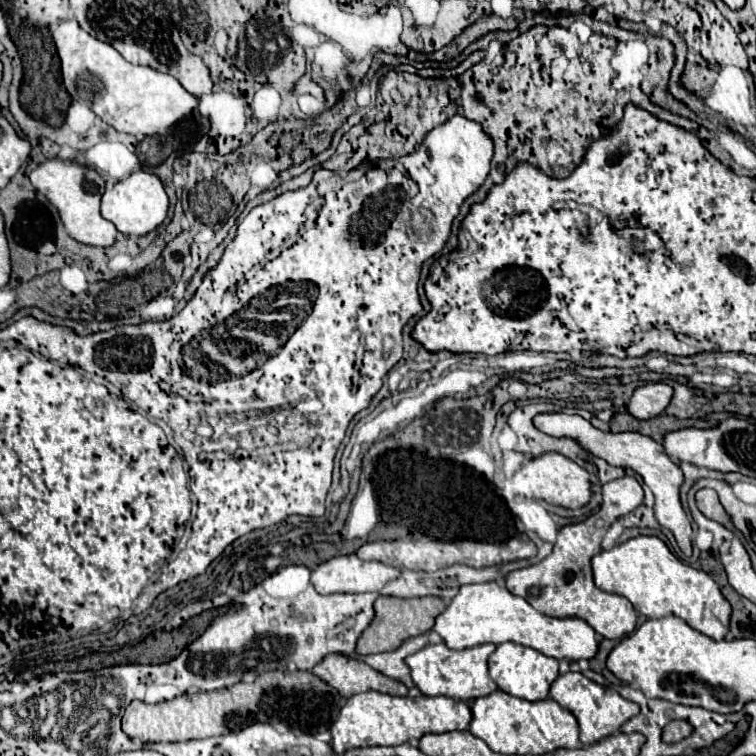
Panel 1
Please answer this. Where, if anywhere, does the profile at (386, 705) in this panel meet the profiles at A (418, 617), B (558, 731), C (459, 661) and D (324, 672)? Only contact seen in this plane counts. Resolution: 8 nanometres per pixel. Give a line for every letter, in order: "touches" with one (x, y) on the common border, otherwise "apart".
A: apart
B: touches (471, 715)
C: touches (446, 696)
D: touches (378, 692)

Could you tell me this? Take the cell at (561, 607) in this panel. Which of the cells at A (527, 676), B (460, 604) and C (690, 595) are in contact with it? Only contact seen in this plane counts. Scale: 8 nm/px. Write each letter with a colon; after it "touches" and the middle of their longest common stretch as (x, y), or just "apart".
A: apart
B: touches (549, 615)
C: touches (606, 590)

